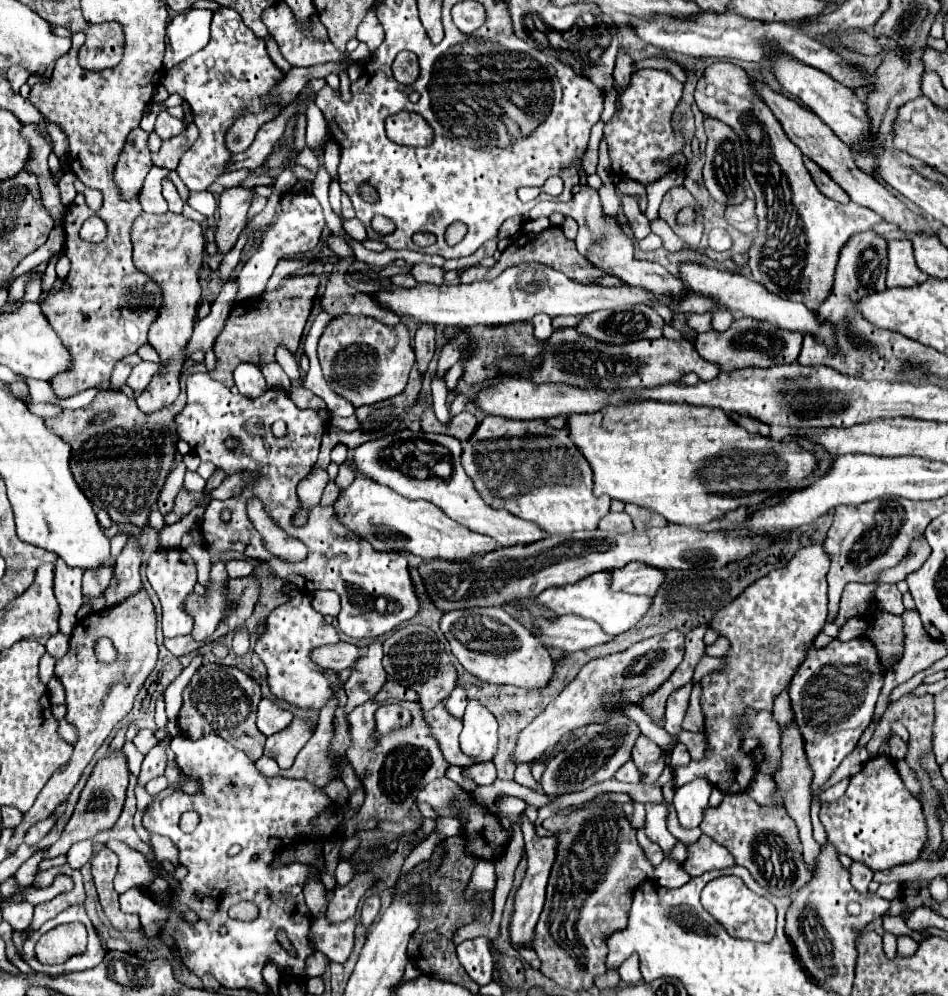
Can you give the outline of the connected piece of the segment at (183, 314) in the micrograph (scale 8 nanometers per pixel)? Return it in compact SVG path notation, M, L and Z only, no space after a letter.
M139 214L131 226L131 242L135 266L143 274L153 276L153 280L163 288L163 312L159 314L159 320L151 324L147 340L157 350L161 362L151 384L135 400L143 414L153 414L175 402L179 396L179 374L187 360L185 348L191 340L193 320L201 298L199 270L203 266L203 234L199 222L187 220L179 214Z

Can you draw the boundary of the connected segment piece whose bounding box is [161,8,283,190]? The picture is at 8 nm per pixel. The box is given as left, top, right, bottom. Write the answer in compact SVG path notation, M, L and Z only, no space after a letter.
M233 8L213 12L211 40L205 48L185 58L163 74L163 86L169 94L179 94L193 110L193 122L199 128L199 138L181 156L175 168L189 190L207 190L225 170L231 152L225 148L227 128L243 114L263 110L267 92L279 82L283 72L267 56L265 42L251 36L241 16Z

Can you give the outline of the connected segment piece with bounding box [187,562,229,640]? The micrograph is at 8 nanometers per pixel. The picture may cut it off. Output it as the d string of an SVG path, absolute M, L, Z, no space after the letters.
M215 562L211 570L211 588L207 588L205 596L191 594L187 598L187 610L195 620L191 632L195 640L205 640L217 628L219 620L223 620L223 616L229 612L229 606L223 596L225 582L227 582L225 566L221 562Z

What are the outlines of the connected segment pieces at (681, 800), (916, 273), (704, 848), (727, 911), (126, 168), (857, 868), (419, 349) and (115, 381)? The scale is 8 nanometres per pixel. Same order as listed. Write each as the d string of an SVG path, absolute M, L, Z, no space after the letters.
M693 780L691 784L675 790L673 806L683 828L697 828L701 824L711 790L713 788L707 784L707 780Z
M891 240L887 244L887 254L887 288L909 288L927 280L927 276L915 264L913 246L909 240Z
M701 834L695 844L687 846L687 860L681 866L691 878L695 878L695 876L701 876L711 870L731 868L731 866L735 866L735 860L721 844L717 844L709 836Z
M723 876L709 882L701 892L701 904L735 938L771 942L775 936L775 906L767 898L753 894L737 876Z
M135 128L135 132L131 132L131 136L127 138L127 144L115 168L115 182L121 188L121 196L127 200L141 192L143 180L153 166L151 152L147 148L147 136L147 132Z
M853 862L853 866L851 866L851 884L855 886L855 890L859 890L859 892L867 892L867 884L871 882L871 878L873 878L873 870L871 868L867 868L865 864L861 864L861 862Z
M421 326L417 330L413 350L415 350L417 370L421 372L421 378L423 378L425 372L427 372L427 366L429 366L433 354L435 354L435 330L431 326Z
M121 360L121 362L119 362L119 364L117 364L117 366L115 366L115 368L113 369L110 379L111 389L117 390L117 388L125 386L129 372L131 372L131 366L129 366L129 364L125 364L125 362Z

